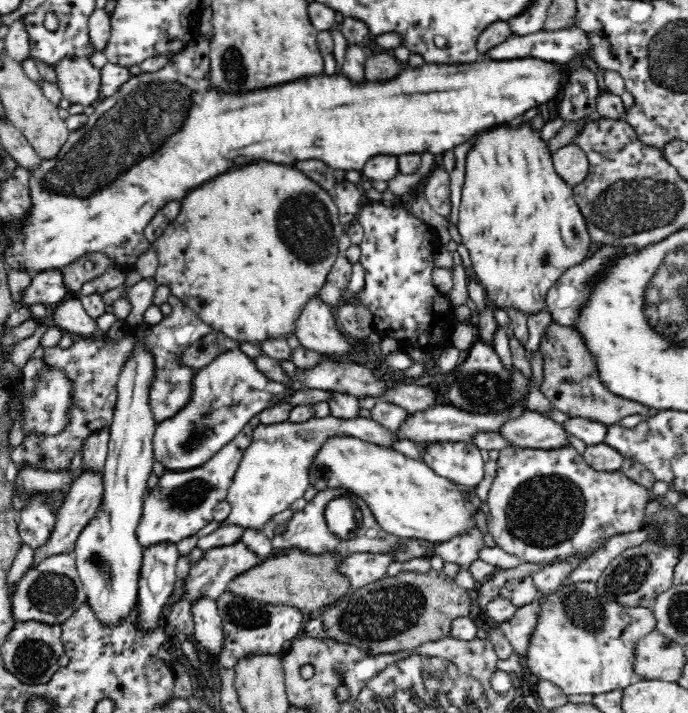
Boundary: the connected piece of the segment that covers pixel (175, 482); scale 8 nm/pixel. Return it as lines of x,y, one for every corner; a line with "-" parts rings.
246,424
242,432
214,454
210,461
183,472
166,469
157,486
144,490
142,516
136,526
136,537
142,545
142,550
151,544
164,541
177,544
183,538
195,536
200,528
212,522
214,507
227,498
229,486
237,474
242,456
252,442
252,432
252,426

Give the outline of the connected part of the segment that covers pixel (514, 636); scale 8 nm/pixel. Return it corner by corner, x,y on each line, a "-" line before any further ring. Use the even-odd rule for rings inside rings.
538,595
530,604
518,607
510,620
497,623
499,631
510,641
520,657
525,656
530,635
534,632
540,603
541,597

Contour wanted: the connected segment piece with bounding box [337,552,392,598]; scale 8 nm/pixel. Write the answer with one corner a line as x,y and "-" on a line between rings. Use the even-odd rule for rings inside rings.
362,552
344,557
337,566
337,570
350,581
350,587
343,598
348,598
356,589
361,589
370,582
382,580
386,576
386,569
391,562
390,553

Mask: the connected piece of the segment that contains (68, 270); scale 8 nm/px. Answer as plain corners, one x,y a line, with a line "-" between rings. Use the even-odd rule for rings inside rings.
91,253
82,256
77,262
62,269
64,284
68,290
76,294
82,284
106,273
112,266
114,262
104,254

